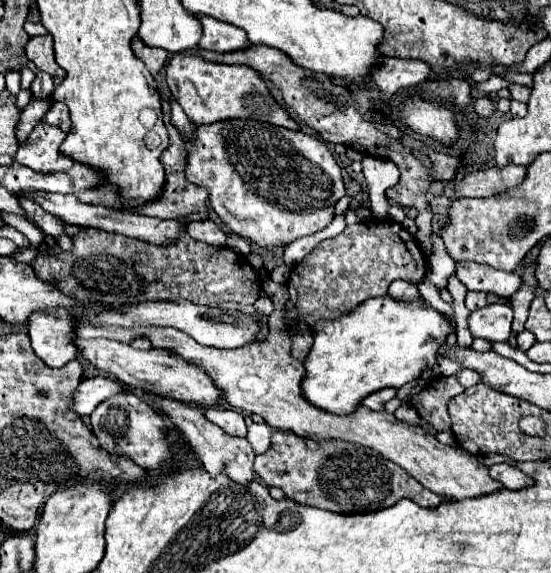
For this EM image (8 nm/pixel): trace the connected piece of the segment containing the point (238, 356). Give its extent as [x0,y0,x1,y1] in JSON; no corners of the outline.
[78,280,504,500]

